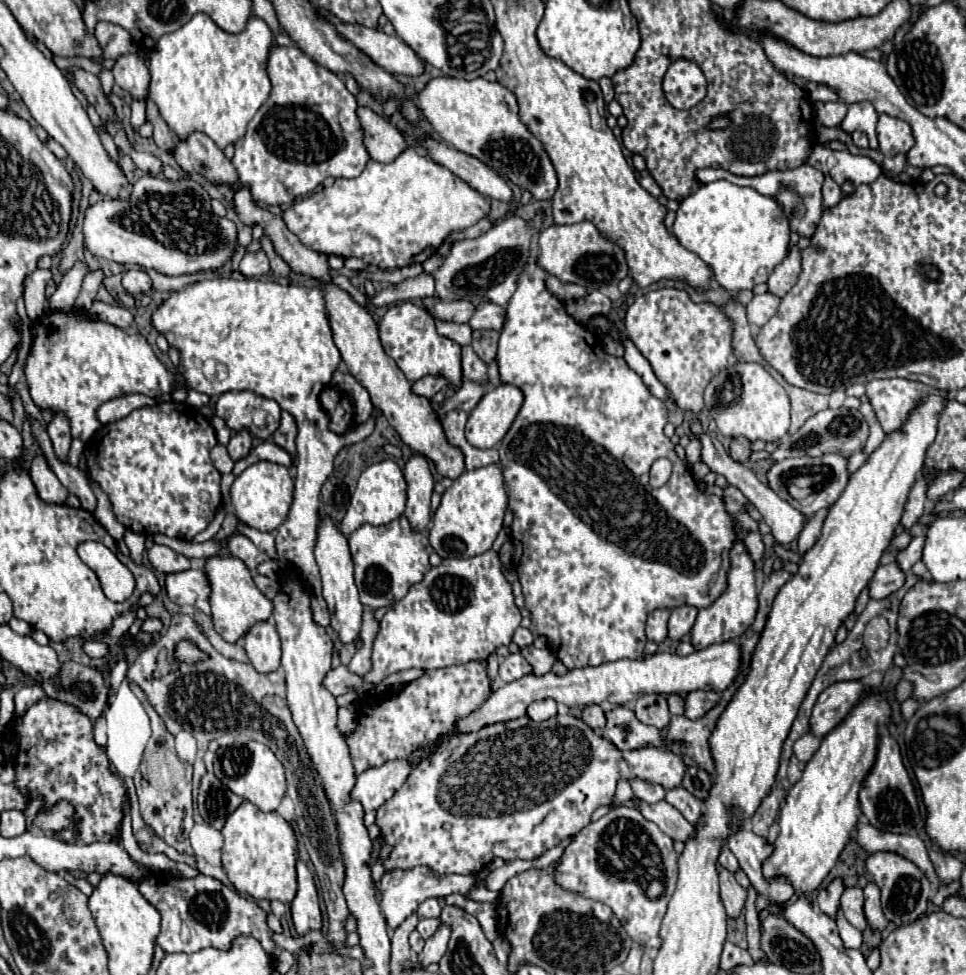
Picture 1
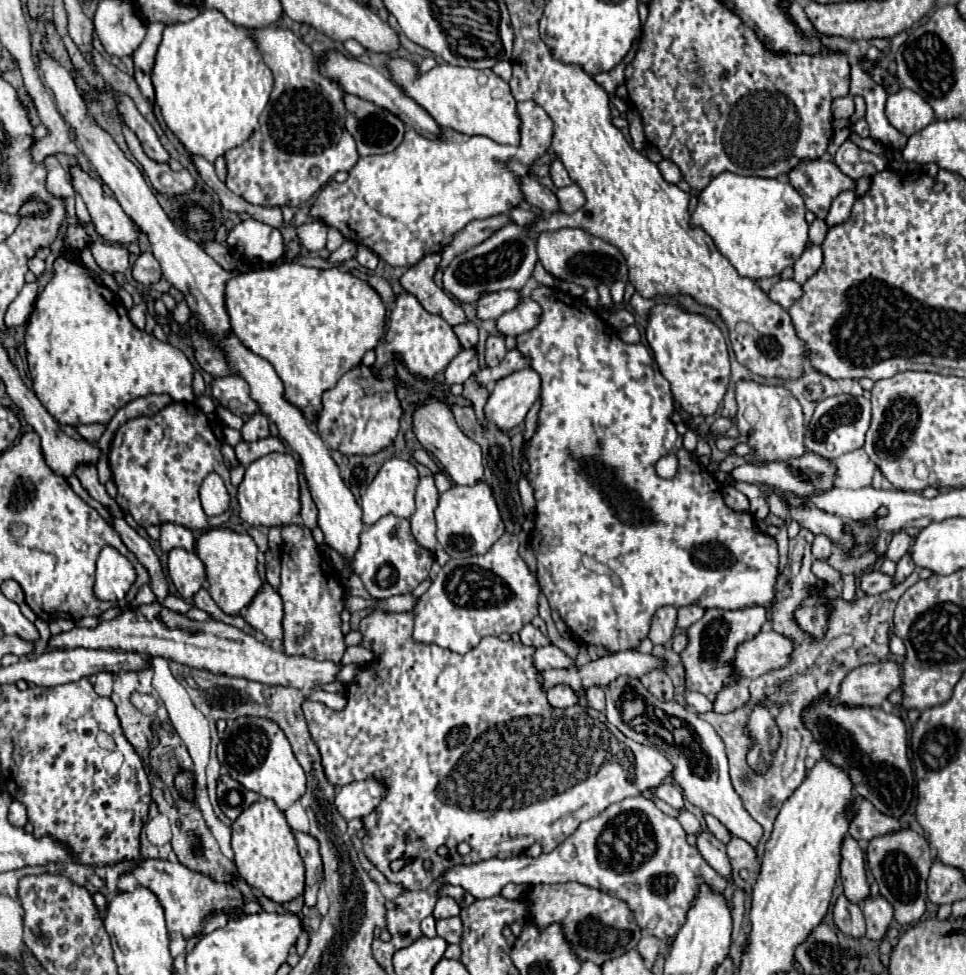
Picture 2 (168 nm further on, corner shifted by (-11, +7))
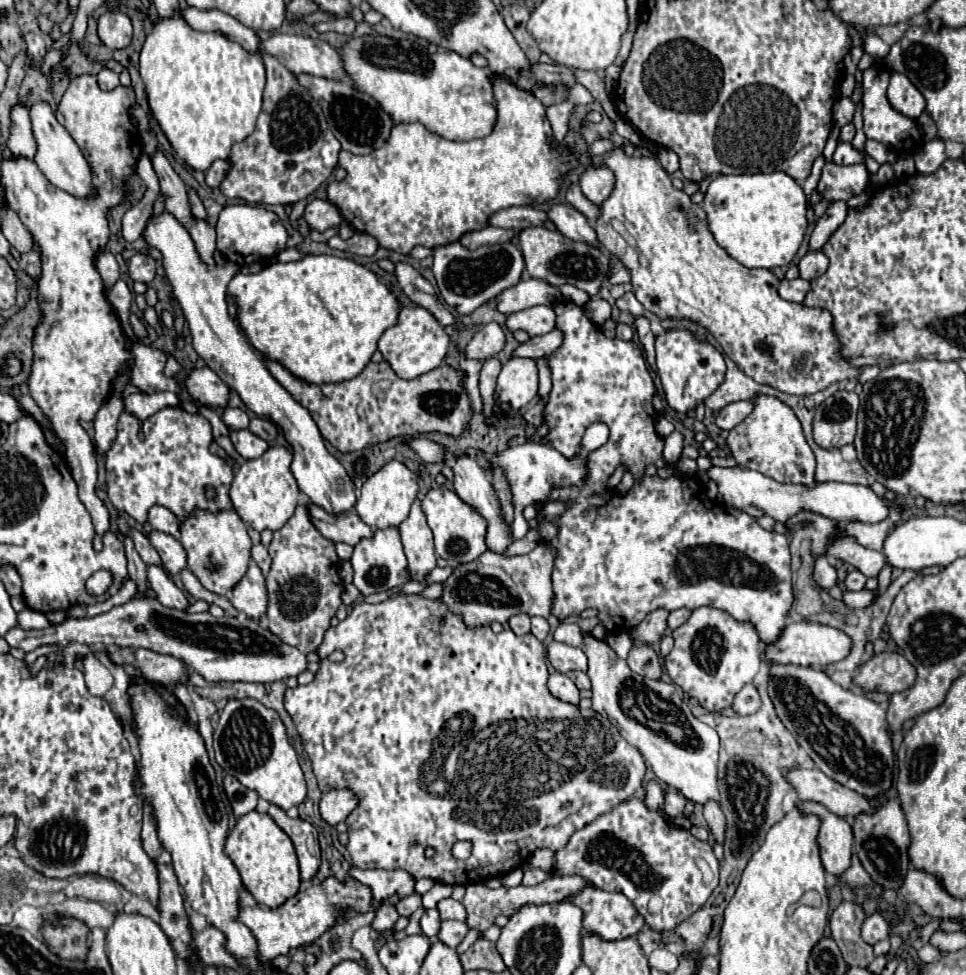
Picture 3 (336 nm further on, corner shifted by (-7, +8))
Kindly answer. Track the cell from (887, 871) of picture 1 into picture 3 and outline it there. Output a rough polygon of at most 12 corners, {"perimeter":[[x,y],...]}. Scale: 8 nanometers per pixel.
{"perimeter":[[898,801],[852,823],[864,869],[900,891],[910,833]]}

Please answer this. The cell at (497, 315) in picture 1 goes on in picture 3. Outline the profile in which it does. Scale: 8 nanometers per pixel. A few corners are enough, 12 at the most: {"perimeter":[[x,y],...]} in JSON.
{"perimeter":[[536,305],[506,317],[514,333],[530,337],[550,333],[556,315],[550,305]]}

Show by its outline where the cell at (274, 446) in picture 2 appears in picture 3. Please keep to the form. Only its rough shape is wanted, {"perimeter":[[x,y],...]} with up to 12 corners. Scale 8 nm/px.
{"perimeter":[[248,429],[230,431],[242,459],[256,459],[268,443]]}

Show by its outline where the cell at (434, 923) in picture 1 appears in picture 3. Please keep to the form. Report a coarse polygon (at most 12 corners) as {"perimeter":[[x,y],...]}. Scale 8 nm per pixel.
{"perimeter":[[442,921],[438,941],[458,947],[466,937],[464,921]]}

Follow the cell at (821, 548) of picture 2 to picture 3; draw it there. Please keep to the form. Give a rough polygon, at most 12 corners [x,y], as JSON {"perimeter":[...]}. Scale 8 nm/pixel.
{"perimeter":[[826,555],[816,559],[814,581],[822,589],[836,585],[836,569]]}

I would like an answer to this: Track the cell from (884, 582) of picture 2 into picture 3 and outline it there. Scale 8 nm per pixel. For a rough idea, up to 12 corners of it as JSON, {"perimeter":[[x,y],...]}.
{"perimeter":[[860,571],[848,573],[844,585],[848,591],[862,591],[866,577]]}

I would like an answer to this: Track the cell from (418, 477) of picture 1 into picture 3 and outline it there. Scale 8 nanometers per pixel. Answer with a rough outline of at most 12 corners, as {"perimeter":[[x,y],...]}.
{"perimeter":[[412,503],[400,523],[404,553],[414,581],[436,567],[432,531],[422,511]]}

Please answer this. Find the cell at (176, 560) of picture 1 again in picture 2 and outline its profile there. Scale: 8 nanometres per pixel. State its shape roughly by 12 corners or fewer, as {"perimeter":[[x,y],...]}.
{"perimeter":[[174,522],[160,526],[160,546],[194,550],[194,532]]}

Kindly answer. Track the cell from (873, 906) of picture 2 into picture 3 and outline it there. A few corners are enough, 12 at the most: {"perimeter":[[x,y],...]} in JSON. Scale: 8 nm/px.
{"perimeter":[[880,911],[866,917],[862,939],[868,945],[888,939]]}

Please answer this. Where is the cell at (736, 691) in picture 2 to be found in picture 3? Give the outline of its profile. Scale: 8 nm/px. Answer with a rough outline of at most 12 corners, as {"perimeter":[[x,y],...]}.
{"perimeter":[[744,685],[732,703],[738,715],[760,709],[754,685]]}

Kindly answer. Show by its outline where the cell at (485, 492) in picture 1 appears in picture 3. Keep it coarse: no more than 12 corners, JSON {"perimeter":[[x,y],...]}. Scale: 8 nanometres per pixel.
{"perimeter":[[452,489],[422,499],[436,553],[450,567],[486,547],[488,521]]}

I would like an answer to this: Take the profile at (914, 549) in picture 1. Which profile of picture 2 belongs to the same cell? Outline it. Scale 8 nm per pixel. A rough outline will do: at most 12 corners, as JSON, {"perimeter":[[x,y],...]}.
{"perimeter":[[908,554],[896,564],[894,584],[908,578],[916,566]]}

